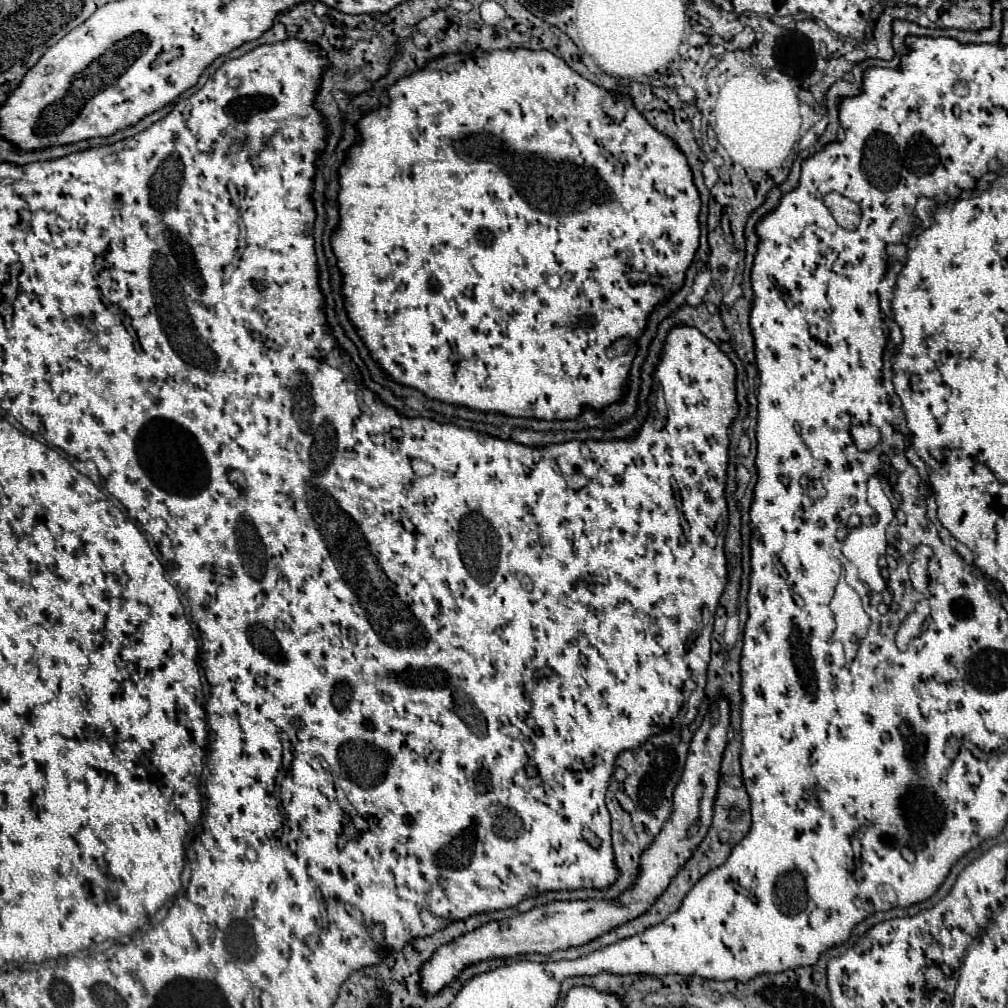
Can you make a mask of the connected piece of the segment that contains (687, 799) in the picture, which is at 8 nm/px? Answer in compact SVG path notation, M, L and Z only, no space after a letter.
M718 696L708 714L702 720L702 726L692 736L688 758L684 764L682 778L674 790L674 808L670 818L666 820L660 834L654 842L640 854L640 870L634 884L624 890L614 900L568 900L568 902L550 902L528 912L522 912L514 918L506 918L500 922L488 922L460 938L450 942L448 946L440 946L436 954L424 966L424 990L428 994L436 994L460 974L460 970L468 964L492 960L492 958L508 958L518 954L550 954L554 950L568 950L572 946L582 946L592 942L594 938L622 926L640 914L644 914L670 886L672 878L682 870L682 866L690 860L696 846L704 840L710 824L712 824L712 808L716 802L718 780L720 780L720 762L726 748L726 734L730 726L730 702L726 696Z

